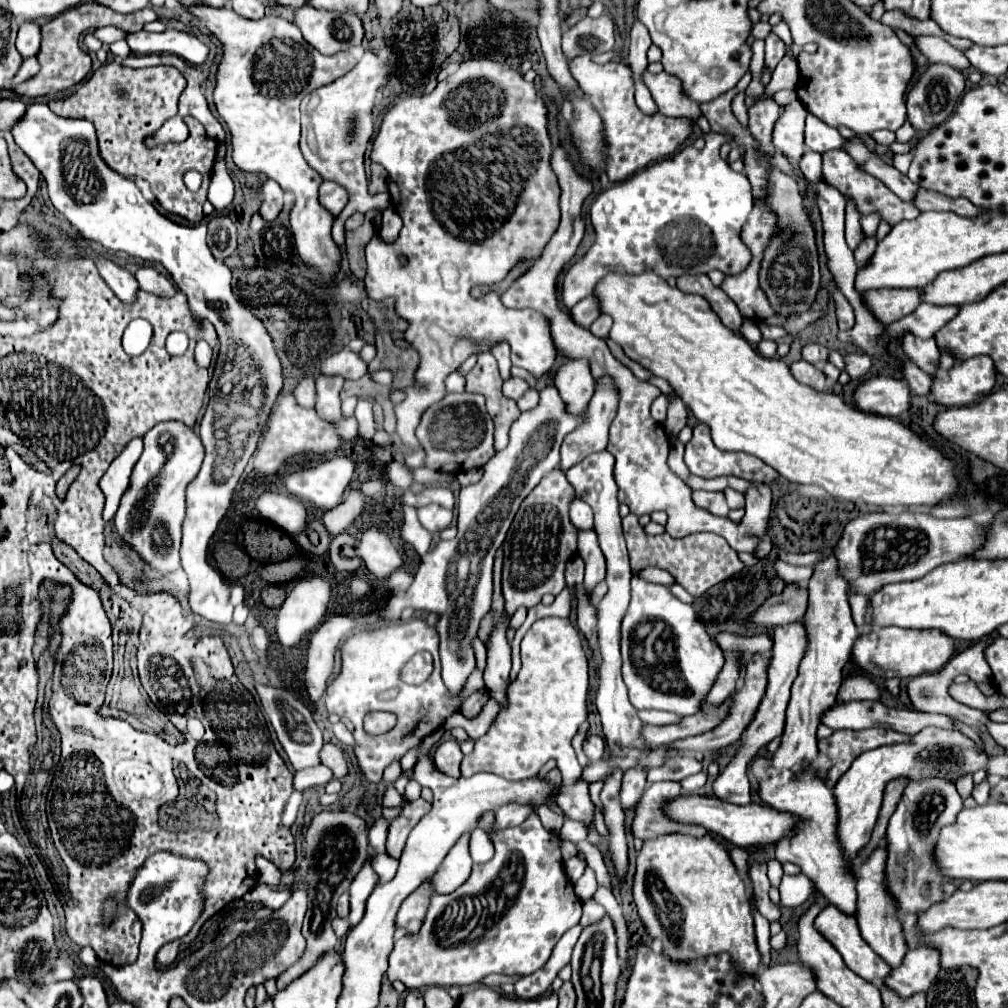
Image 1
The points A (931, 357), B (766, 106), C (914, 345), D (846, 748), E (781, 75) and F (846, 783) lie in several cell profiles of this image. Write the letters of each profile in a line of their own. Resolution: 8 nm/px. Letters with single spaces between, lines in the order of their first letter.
A C
B
D
E
F

